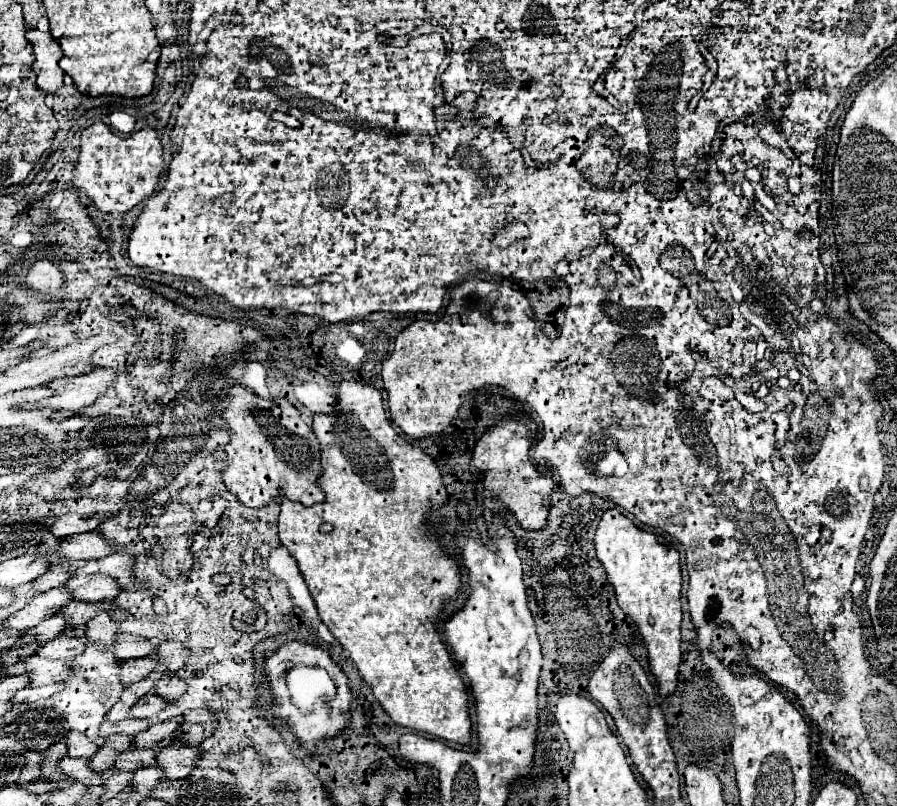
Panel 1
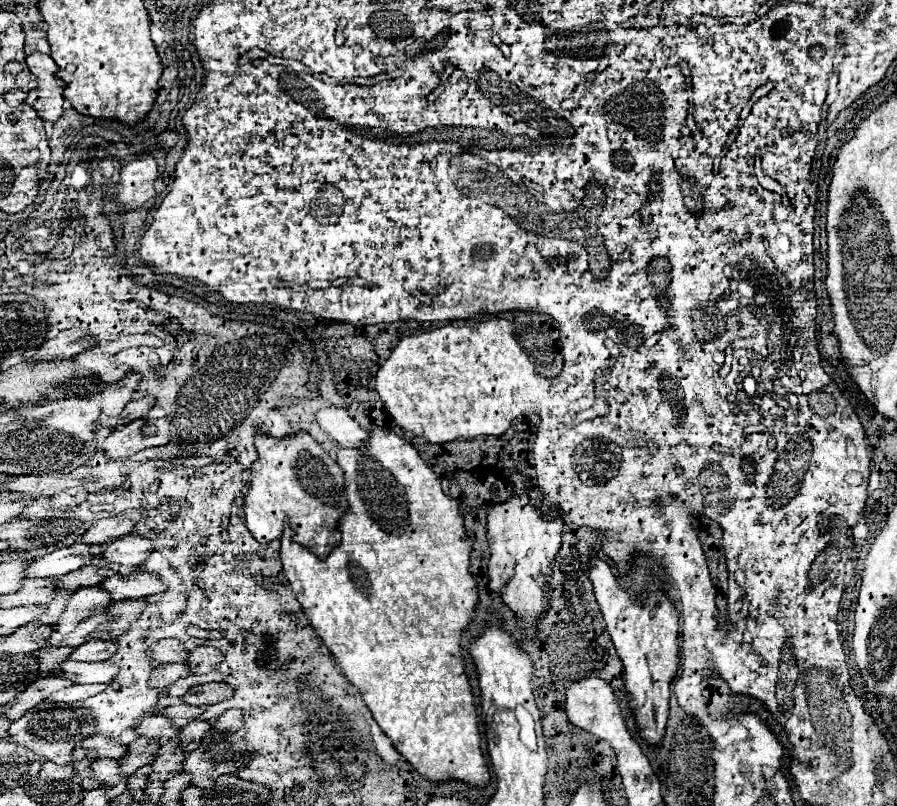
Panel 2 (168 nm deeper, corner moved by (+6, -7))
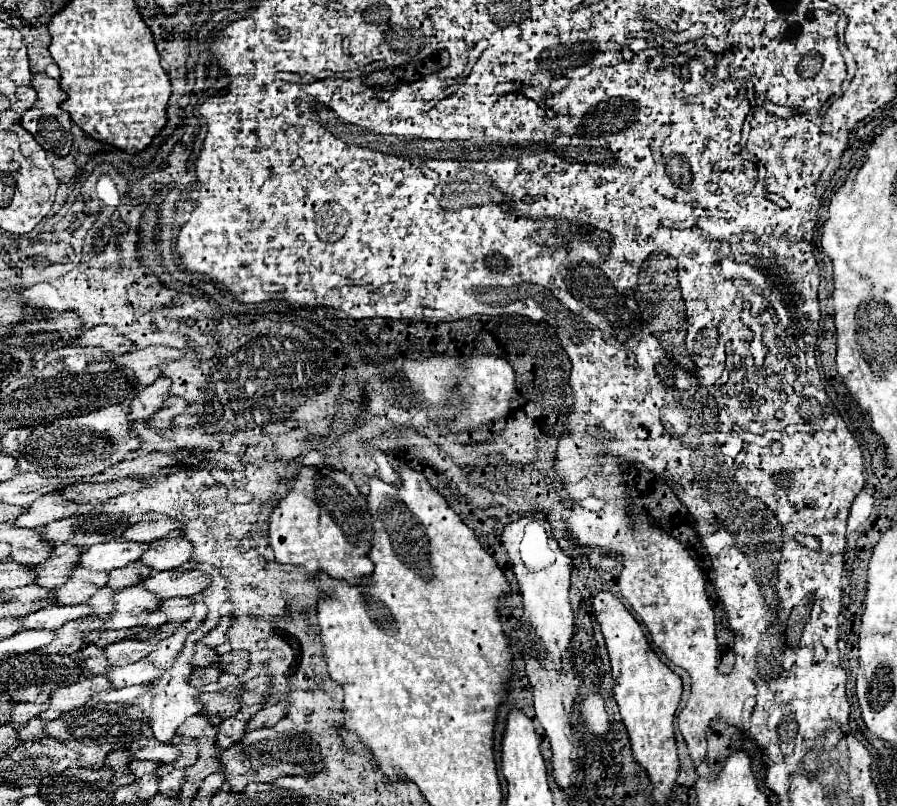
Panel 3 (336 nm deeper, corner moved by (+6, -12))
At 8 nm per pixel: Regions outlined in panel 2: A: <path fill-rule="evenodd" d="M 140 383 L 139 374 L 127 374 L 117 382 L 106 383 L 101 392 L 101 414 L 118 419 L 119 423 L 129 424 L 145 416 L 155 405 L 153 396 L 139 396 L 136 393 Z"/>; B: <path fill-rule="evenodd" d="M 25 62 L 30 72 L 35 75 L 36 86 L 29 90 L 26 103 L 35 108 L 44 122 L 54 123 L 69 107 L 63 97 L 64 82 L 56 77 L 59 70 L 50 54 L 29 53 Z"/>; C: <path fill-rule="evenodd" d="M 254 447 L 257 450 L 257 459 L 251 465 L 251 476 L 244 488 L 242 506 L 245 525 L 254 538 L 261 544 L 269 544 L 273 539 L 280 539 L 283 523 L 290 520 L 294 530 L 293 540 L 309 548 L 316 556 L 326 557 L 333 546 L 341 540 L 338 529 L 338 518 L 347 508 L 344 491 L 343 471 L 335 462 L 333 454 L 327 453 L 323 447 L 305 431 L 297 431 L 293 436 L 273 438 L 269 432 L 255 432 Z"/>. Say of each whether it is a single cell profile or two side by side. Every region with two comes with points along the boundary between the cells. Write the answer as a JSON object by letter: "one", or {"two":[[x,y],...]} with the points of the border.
{"A":{"two":[[139,397],[130,400],[119,413],[118,418]]},"B":"one","C":"one"}

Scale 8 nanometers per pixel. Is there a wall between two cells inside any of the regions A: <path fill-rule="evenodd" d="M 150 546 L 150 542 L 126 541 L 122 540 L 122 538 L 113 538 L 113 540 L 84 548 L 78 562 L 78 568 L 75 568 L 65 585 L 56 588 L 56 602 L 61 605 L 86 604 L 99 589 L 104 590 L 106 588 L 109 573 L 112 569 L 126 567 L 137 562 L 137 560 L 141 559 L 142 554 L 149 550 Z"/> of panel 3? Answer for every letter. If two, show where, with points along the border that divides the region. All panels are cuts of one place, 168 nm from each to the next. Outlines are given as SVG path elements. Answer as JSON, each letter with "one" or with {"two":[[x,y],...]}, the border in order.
{"A":{"two":[[78,568],[94,570],[110,571]]}}

